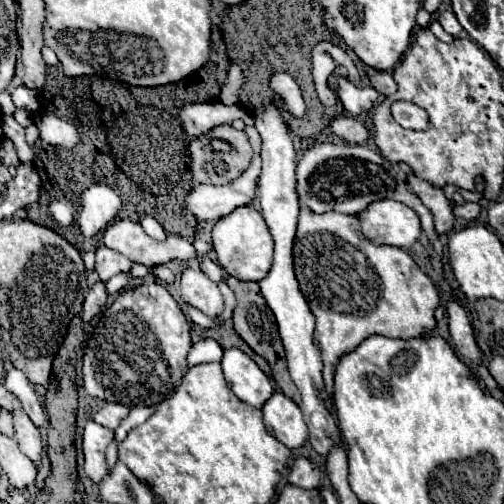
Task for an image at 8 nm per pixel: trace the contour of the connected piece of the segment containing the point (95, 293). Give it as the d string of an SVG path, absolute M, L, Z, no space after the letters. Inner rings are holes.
M96 281L92 285L92 289L88 291L86 299L84 299L84 309L82 309L82 321L88 323L94 315L100 313L100 309L108 303L108 291L106 291L106 283L104 281Z

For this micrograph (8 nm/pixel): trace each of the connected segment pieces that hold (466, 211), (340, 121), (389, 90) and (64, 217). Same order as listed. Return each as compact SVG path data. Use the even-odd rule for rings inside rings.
M466 203L466 205L456 205L454 215L464 217L464 219L476 219L480 215L480 205L478 203Z
M336 117L332 121L332 131L348 143L364 143L370 137L368 129L354 117Z
M366 69L366 75L368 75L368 79L372 81L372 87L380 93L380 95L384 95L384 97L388 97L388 95L394 95L396 93L396 81L392 79L392 75L388 73L388 71L376 71L376 69Z
M52 203L50 213L60 225L70 225L74 221L74 207L70 203Z

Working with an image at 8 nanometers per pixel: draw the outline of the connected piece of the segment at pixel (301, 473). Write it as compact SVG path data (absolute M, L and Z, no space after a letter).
M298 457L290 469L288 483L302 489L316 489L320 485L320 469L312 465L308 459Z

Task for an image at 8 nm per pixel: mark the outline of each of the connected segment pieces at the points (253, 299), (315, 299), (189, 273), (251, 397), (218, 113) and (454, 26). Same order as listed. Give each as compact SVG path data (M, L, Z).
M228 277L228 287L234 291L236 295L236 309L234 309L234 315L232 315L232 321L234 321L234 329L236 333L258 353L262 355L270 367L272 367L272 373L274 373L274 381L278 385L278 389L290 397L294 403L300 403L300 395L298 395L298 389L294 387L290 375L288 375L288 367L286 367L286 361L284 361L284 347L282 347L282 341L278 337L278 329L276 329L276 319L274 319L274 313L270 311L270 307L266 305L264 297L260 295L260 287L258 283L244 283L244 281L238 281L234 277Z
M302 207L298 219L298 231L294 239L294 273L308 301L310 311L316 317L314 343L322 355L322 363L324 363L322 373L330 397L332 397L332 375L334 375L332 367L338 363L338 359L344 353L354 351L370 335L410 339L424 335L426 331L432 331L436 327L434 309L440 303L440 297L430 277L424 275L420 267L414 263L414 259L402 249L388 245L376 247L374 243L370 243L362 235L362 231L358 231L358 219L354 215L342 215L334 211L314 215L312 211L306 211L306 207Z
M184 269L180 279L180 291L186 303L200 309L208 317L218 317L224 311L224 301L218 291L218 285L212 283L198 269Z
M232 347L224 351L222 369L234 395L252 407L262 407L274 393L270 379L264 371L240 349Z
M196 103L186 105L180 111L180 119L190 137L200 137L218 125L226 125L232 123L234 119L240 119L244 113L246 107L242 105L226 107L222 103Z
M452 11L440 13L440 15L438 15L438 21L440 21L440 25L444 27L444 31L450 33L450 35L454 35L454 37L462 31L462 25L458 23L458 19L456 19L456 15L454 15Z

